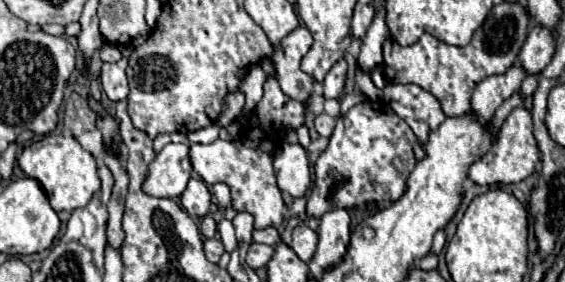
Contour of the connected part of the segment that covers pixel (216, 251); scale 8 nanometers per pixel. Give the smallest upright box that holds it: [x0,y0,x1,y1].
[205,239,223,263]

